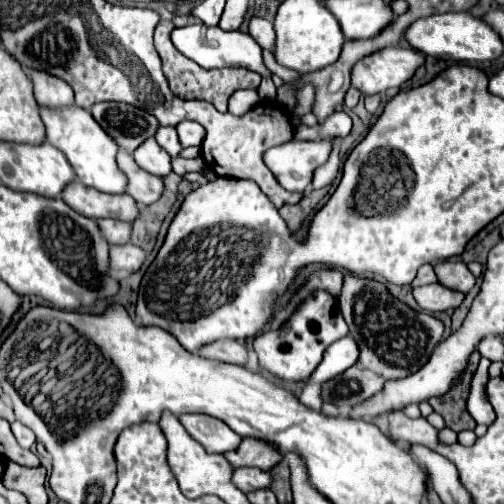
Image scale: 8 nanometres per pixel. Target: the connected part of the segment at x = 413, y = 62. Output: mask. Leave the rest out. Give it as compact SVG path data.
M389 46L361 58L351 68L351 84L367 94L381 94L387 88L401 86L423 64L423 54L413 48Z

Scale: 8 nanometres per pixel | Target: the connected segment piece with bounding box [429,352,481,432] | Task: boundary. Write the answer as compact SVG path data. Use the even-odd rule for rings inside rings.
M473 352L471 360L469 360L469 368L463 372L463 376L455 384L455 388L447 396L429 400L433 410L437 414L441 414L445 424L455 432L471 430L471 416L465 408L465 402L467 402L467 396L469 396L469 390L471 390L471 378L473 378L473 372L477 370L479 360L481 360L481 354Z

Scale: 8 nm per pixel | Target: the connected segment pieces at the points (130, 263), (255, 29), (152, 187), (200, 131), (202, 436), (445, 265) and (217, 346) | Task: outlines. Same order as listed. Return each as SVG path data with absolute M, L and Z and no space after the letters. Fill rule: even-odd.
M109 246L109 268L137 272L145 260L145 252L137 246Z
M251 16L249 18L249 34L257 40L257 44L261 48L267 48L267 50L273 50L273 44L275 44L275 34L273 34L273 24L265 18L259 18L259 16Z
M119 150L117 164L125 172L125 176L127 176L125 192L137 204L153 204L155 200L159 200L159 196L163 194L163 180L161 178L141 170L137 166L137 162L133 160L133 156L129 152L125 152L125 150Z
M191 120L177 124L177 132L179 132L179 140L185 148L187 146L201 146L205 140L205 128L197 122L191 122Z
M185 414L179 416L179 422L187 434L197 440L209 454L223 454L239 446L241 436L237 436L225 422L205 416L205 414Z
M451 260L439 262L439 264L435 264L435 274L441 284L445 284L447 288L465 292L465 294L475 284L475 276L467 270L467 266L463 262L451 262Z
M215 340L215 344L205 344L205 348L199 348L197 354L203 354L205 358L211 360L239 364L239 366L247 364L247 350L237 340Z

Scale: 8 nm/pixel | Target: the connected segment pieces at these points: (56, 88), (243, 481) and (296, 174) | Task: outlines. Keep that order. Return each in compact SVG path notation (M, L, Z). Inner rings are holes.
M29 70L31 80L33 80L33 90L35 90L35 100L41 106L69 106L73 104L73 88L65 84L65 80L57 76L47 76L47 72L37 72Z
M233 468L233 484L243 492L265 488L269 482L269 472L263 472L259 468Z
M289 140L289 144L273 146L265 152L265 166L273 172L277 182L289 192L303 192L311 184L315 168L327 162L331 142Z

